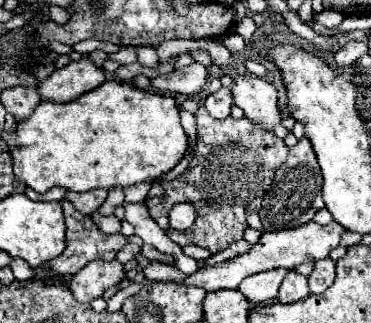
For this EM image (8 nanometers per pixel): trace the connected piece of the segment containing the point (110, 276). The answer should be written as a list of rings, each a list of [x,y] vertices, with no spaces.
[[[96,260],[70,278],[70,290],[78,302],[90,304],[94,298],[100,298],[104,290],[116,286],[124,278],[124,274],[124,264],[120,264],[118,260]]]

